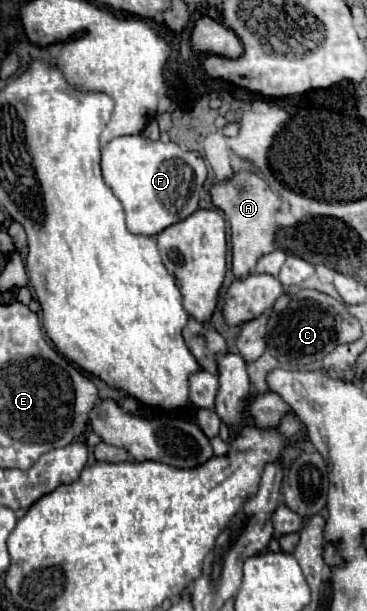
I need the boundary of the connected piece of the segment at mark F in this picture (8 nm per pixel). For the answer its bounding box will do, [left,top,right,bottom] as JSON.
[102,135,206,237]

